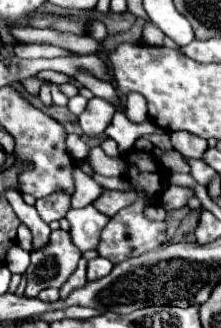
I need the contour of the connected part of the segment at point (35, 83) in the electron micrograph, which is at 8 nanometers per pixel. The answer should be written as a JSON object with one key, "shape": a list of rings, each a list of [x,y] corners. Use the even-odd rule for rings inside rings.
{"shape":[[[29,76],[29,78],[25,78],[21,84],[23,84],[23,88],[25,88],[27,94],[39,96],[39,90],[41,90],[43,82],[45,82],[45,80],[39,80],[39,78],[35,78],[35,76]]]}

